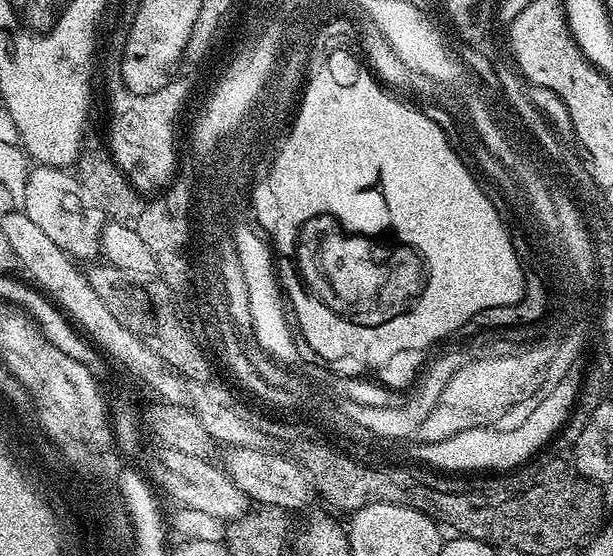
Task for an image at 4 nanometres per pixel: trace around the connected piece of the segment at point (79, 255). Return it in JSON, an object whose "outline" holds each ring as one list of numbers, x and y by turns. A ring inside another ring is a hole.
{"outline":[[35,166,28,171,21,208,33,220,34,225,38,225,50,237,50,241,55,242,76,261,91,262,100,255,99,235,103,232,105,215,100,209,89,206,86,195,79,202,73,200,73,196,55,196,55,168]]}

